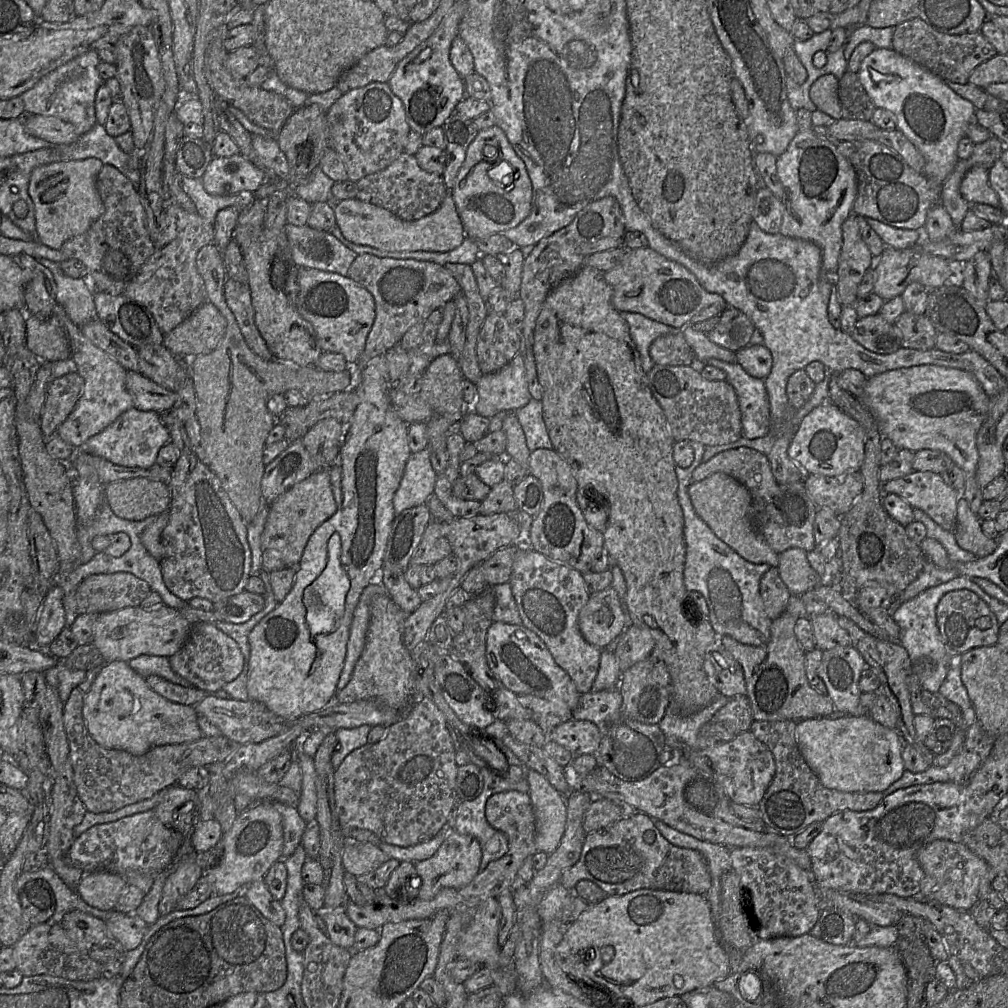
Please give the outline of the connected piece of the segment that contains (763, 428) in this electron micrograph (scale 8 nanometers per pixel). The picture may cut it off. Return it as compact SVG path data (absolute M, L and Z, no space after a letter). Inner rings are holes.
M709 359L706 365L726 373L726 381L734 388L741 411L742 437L755 439L769 433L770 407L763 379L749 375L738 363Z

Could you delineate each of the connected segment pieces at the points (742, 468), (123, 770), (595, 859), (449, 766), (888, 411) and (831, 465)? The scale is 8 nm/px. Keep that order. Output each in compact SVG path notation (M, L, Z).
M747 447L724 451L708 462L702 462L693 473L692 483L699 482L715 472L731 476L749 490L752 496L753 523L777 554L791 548L803 549L808 553L817 547L813 525L819 507L808 496L803 482L779 484L772 473L767 455Z
M99 669L88 670L85 681L73 689L63 706L63 722L69 743L74 783L88 812L112 812L148 799L160 790L177 784L180 777L190 768L224 762L240 747L238 742L224 735L203 736L193 742L160 745L142 755L99 745L89 734L83 717L84 697L98 671Z
M644 813L626 814L612 825L586 834L579 860L563 872L560 884L573 892L581 880L593 882L607 896L624 895L639 889L706 895L711 886L710 872L703 856L696 850L670 843L655 827L653 819Z
M414 697L413 709L401 721L388 727L386 735L376 743L367 743L349 753L334 772L334 791L336 809L338 812L341 830L349 843L349 832L354 829L366 829L374 833L381 841L395 846L414 846L433 839L438 832L448 823L448 817L458 805L456 794L457 764L456 751L453 740L447 727L447 721L435 703L426 697Z
M920 365L891 370L867 379L862 403L876 420L883 436L897 448L913 452L923 449L938 450L947 454L953 463L964 471L965 486L961 497L977 514L984 501L983 489L977 482L979 464L977 433L988 416L990 397L970 373L937 365Z
M830 401L815 407L801 420L788 455L805 474L839 476L859 471L864 460L865 439L863 427Z

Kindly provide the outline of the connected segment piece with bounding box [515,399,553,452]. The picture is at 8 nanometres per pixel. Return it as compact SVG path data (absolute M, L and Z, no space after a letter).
M531 399L515 414L524 431L527 447L531 452L537 449L553 449L543 419L543 404L541 400Z

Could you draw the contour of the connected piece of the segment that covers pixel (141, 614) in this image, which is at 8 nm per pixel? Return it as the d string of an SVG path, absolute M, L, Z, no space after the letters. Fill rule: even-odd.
M161 604L152 609L141 606L97 615L93 624L93 644L100 651L104 662L128 662L143 654L170 657L186 642L192 625L172 607Z

